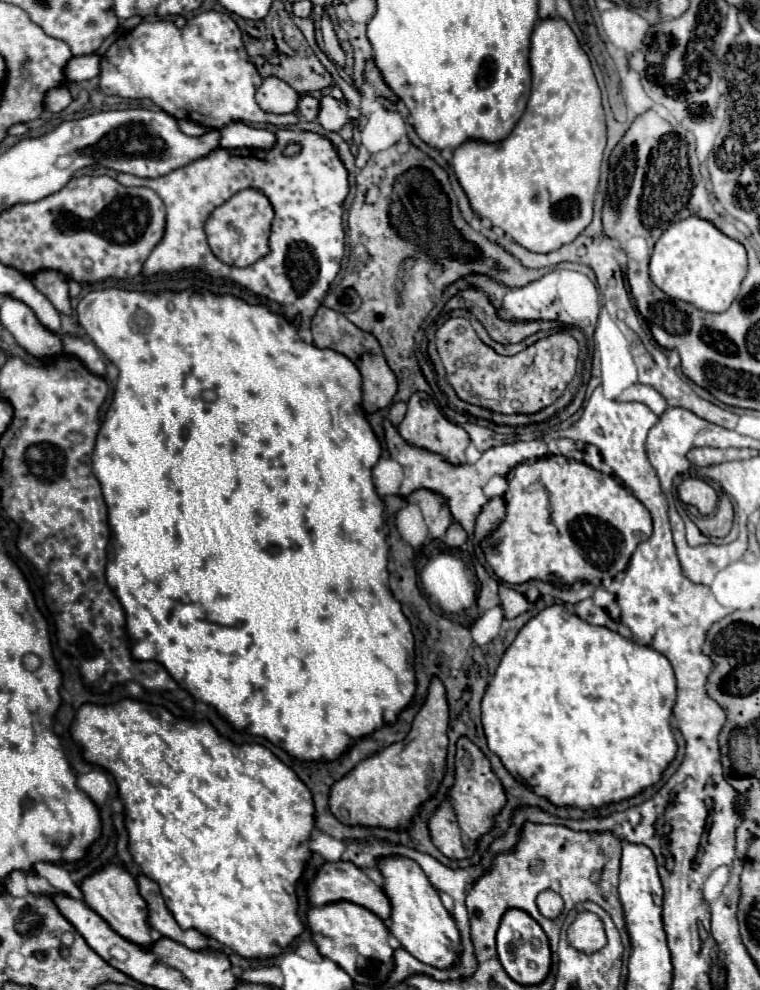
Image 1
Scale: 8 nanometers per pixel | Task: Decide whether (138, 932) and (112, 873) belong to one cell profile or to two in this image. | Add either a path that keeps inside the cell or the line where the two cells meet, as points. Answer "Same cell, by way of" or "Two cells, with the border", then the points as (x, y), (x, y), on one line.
Same cell, by way of (132, 929), (130, 912)

